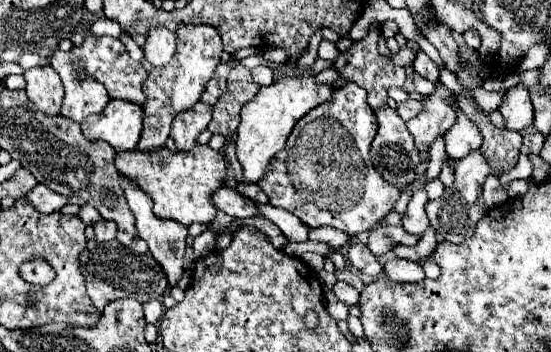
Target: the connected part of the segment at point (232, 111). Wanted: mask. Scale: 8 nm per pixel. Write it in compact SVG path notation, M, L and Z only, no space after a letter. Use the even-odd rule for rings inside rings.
M233 65L227 77L227 89L215 103L209 131L213 135L223 135L225 139L235 139L241 107L243 103L253 99L257 91L259 85L251 79L251 71L241 65Z

